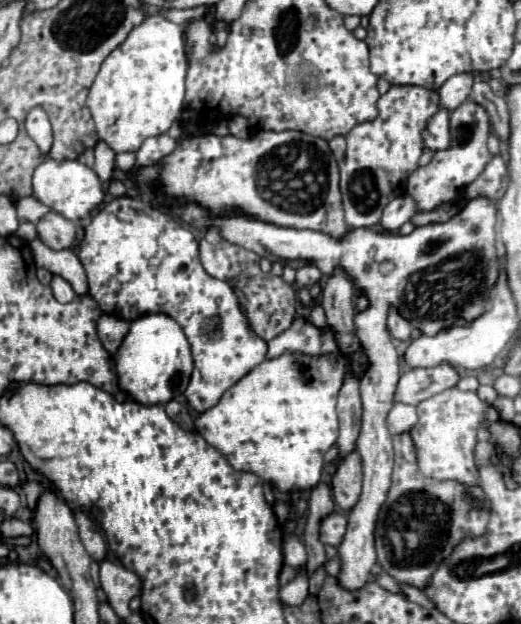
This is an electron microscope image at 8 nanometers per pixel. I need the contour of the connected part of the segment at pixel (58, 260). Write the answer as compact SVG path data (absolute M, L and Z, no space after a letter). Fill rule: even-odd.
M39 238L31 242L31 250L39 268L47 268L51 274L63 276L77 294L87 294L85 270L71 250L51 250Z

